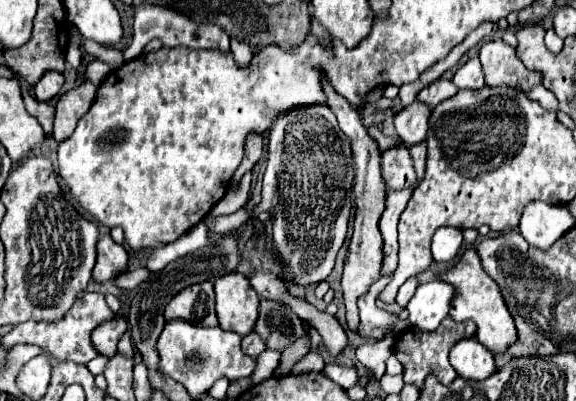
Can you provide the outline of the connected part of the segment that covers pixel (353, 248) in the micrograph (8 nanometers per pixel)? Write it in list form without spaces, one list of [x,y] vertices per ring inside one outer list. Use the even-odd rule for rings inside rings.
[[[324,84],[324,92],[328,96],[328,106],[338,118],[340,130],[350,138],[352,142],[352,154],[356,162],[356,178],[354,178],[354,194],[356,194],[356,220],[354,220],[354,236],[348,246],[348,258],[344,262],[344,274],[342,274],[342,292],[344,292],[344,304],[346,304],[346,324],[350,330],[356,330],[360,320],[358,320],[358,308],[356,300],[360,294],[364,294],[372,282],[380,278],[380,266],[382,266],[382,236],[378,230],[380,216],[384,212],[384,202],[386,202],[386,184],[382,180],[380,172],[380,150],[376,140],[370,138],[370,134],[362,126],[362,118],[356,108],[352,108],[340,94],[334,92],[330,84]]]

